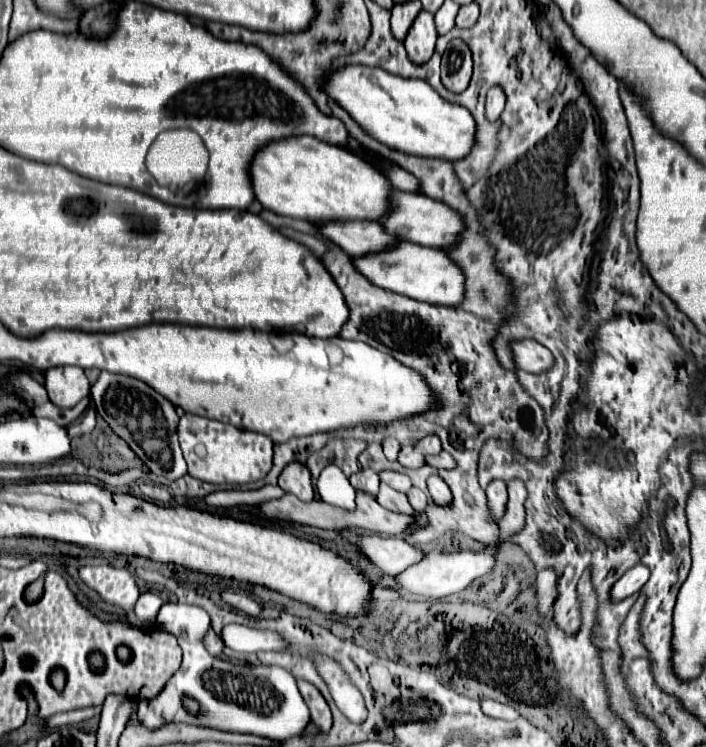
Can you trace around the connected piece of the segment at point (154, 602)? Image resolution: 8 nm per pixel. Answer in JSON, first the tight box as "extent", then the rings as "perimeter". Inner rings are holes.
{"extent":[135,591,163,619],"perimeter":[[[147,591],[139,597],[139,601],[135,605],[135,613],[137,613],[139,619],[153,619],[161,605],[163,605],[163,599],[157,593]]]}

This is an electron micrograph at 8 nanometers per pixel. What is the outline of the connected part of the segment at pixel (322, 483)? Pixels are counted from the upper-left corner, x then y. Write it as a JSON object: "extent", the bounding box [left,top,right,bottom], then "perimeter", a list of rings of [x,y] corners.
{"extent":[317,465,355,509],"perimeter":[[[327,465],[319,479],[317,479],[317,493],[321,501],[341,507],[341,509],[355,509],[355,489],[351,487],[349,479],[337,465]]]}

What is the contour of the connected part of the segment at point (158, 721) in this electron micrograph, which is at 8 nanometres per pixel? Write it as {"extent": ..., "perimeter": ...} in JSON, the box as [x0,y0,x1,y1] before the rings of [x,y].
{"extent":[139,701,165,729],"perimeter":[[[141,701],[139,703],[139,721],[147,727],[147,729],[159,729],[159,725],[165,725],[165,719],[161,719],[153,709],[149,701]]]}

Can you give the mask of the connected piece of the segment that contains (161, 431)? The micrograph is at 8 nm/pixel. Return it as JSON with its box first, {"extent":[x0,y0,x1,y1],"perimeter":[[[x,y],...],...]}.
{"extent":[91,371,187,481],"perimeter":[[[101,371],[99,379],[91,387],[91,397],[95,401],[97,413],[141,457],[151,473],[163,475],[171,481],[187,473],[187,465],[177,441],[179,417],[169,399],[165,399],[161,393],[157,393],[139,379],[115,375],[109,371]]]}

